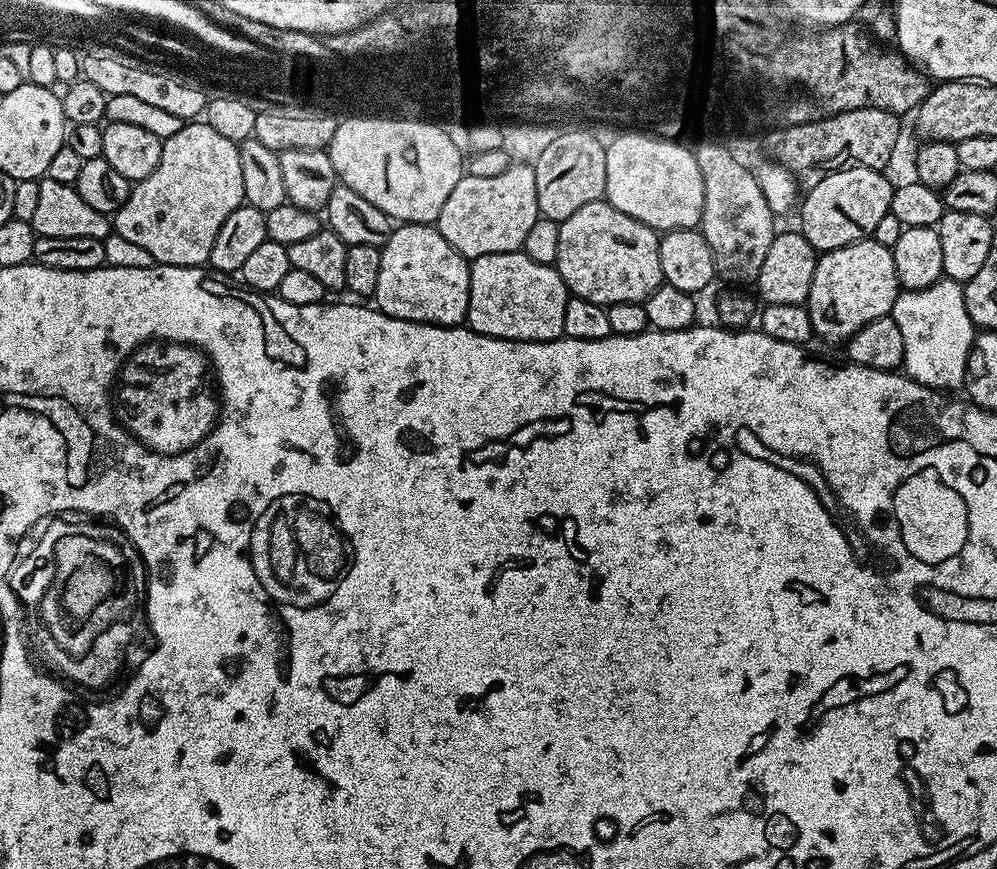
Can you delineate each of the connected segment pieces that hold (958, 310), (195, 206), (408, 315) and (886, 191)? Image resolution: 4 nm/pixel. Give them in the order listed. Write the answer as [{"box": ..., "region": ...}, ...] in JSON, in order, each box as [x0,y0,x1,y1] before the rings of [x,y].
[{"box":[890,278,977,390],"region":[[[941,278],[925,288],[901,291],[894,302],[890,315],[894,318],[894,322],[898,322],[898,330],[902,330],[902,342],[906,346],[903,371],[908,377],[933,390],[944,390],[940,388],[963,389],[968,355],[977,334],[970,314],[966,314],[964,285],[956,280]]]},{"box":[110,122,245,268],"region":[[[188,122],[180,127],[178,134],[164,140],[162,158],[154,166],[154,174],[145,180],[135,181],[126,206],[119,208],[111,217],[110,224],[115,235],[135,242],[145,250],[150,250],[153,261],[158,264],[198,268],[208,264],[210,250],[214,250],[214,238],[222,230],[222,222],[234,214],[245,203],[242,186],[242,162],[238,162],[239,147],[222,138],[215,130],[203,122]]]},{"box":[374,223,470,326],"region":[[[401,223],[380,249],[382,270],[378,270],[378,286],[374,297],[375,307],[388,316],[413,320],[419,324],[447,324],[460,326],[465,323],[470,298],[469,261],[442,238],[440,229],[431,224]]]},{"box":[798,167,894,254],"region":[[[844,167],[830,172],[822,182],[803,193],[798,204],[798,231],[820,254],[869,239],[878,221],[890,214],[894,184],[886,176],[878,169],[859,167]]]}]

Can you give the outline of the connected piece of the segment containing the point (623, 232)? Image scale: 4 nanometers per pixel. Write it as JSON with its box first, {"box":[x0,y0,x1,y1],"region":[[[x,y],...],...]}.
{"box":[554,200,664,306],"region":[[[595,200],[582,206],[582,210],[577,210],[575,214],[570,214],[570,218],[559,221],[559,225],[558,258],[554,267],[560,271],[562,282],[571,295],[605,306],[618,302],[638,304],[648,300],[650,294],[654,294],[654,290],[658,290],[658,286],[664,283],[657,229],[630,218],[630,214],[622,214],[622,210],[614,205],[604,200]]]}

